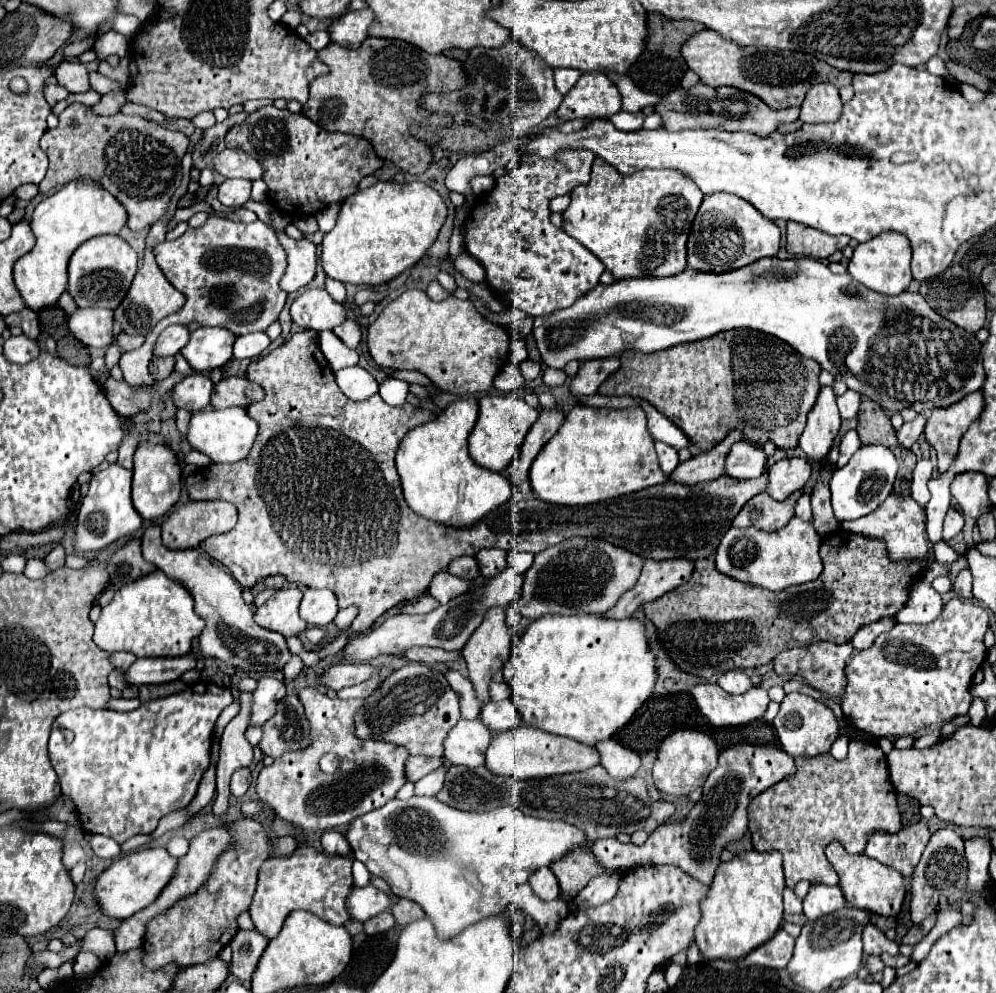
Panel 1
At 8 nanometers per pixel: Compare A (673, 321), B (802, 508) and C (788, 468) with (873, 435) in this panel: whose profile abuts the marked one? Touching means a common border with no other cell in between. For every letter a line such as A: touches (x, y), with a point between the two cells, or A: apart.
A: touches (876, 403)
B: apart
C: apart

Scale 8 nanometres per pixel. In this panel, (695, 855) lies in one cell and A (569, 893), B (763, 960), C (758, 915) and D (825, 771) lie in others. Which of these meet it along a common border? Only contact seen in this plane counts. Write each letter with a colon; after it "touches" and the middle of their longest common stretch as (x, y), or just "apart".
A: touches (602, 865)
B: apart
C: touches (714, 874)
D: touches (765, 790)

